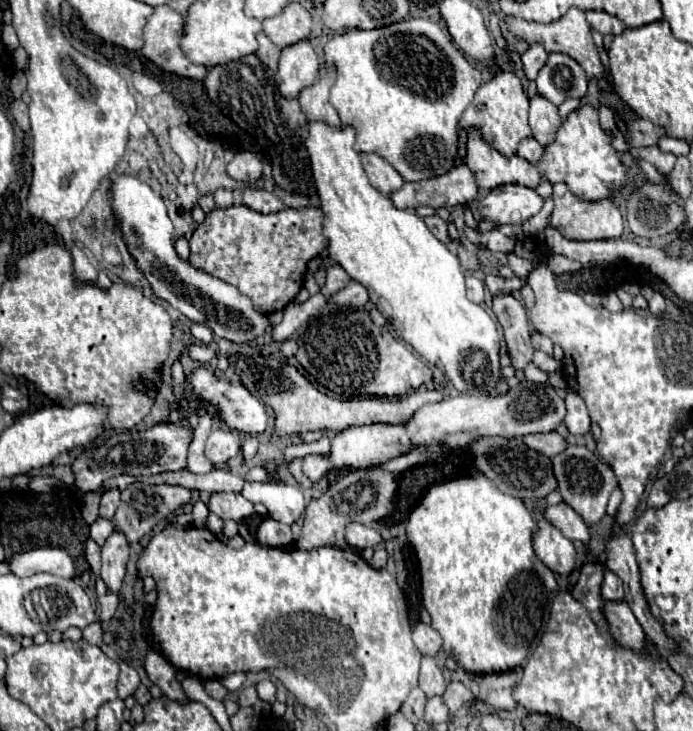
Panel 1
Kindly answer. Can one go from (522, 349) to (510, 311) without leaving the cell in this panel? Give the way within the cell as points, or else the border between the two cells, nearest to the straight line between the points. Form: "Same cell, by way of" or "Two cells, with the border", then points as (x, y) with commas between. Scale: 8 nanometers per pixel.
Same cell, by way of (517, 331)

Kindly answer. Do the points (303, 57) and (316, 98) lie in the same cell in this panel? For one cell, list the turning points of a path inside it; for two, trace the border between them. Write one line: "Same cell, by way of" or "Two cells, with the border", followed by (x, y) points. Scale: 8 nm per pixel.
Two cells, with the border (298, 98), (300, 91), (304, 87), (309, 87), (313, 85), (313, 82), (317, 81), (317, 74), (319, 74), (322, 60)

